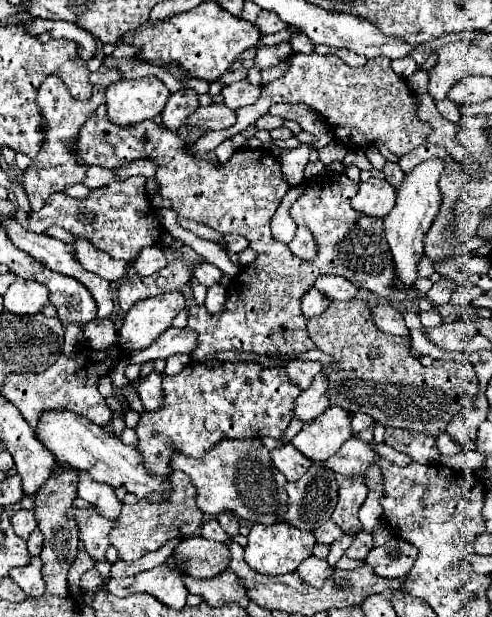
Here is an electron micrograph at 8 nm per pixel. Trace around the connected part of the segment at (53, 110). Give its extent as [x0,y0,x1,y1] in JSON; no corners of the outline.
[22,75,106,211]

